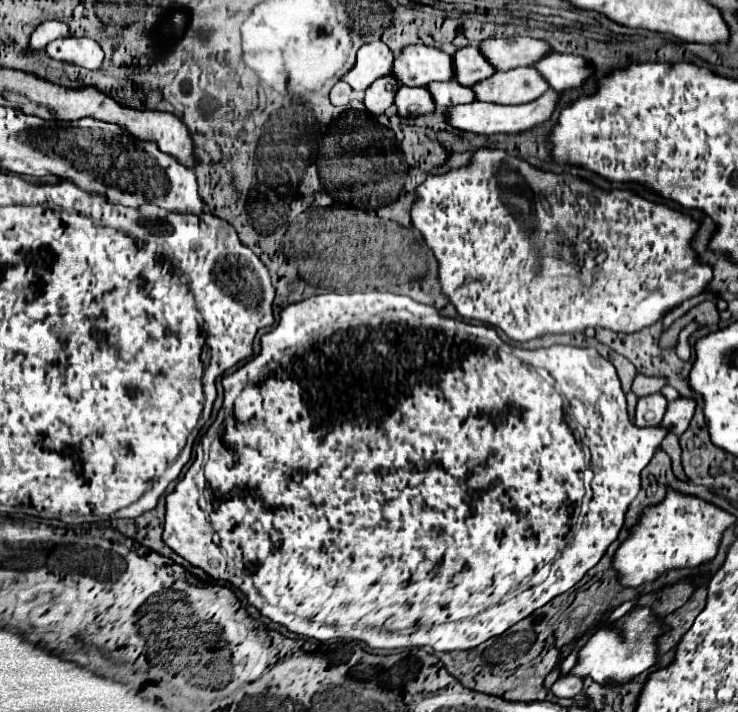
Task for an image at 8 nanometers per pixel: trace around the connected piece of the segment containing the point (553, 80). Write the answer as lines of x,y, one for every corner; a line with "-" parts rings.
550,53
534,67
542,71
542,77
548,79
550,87
556,91
582,87
594,75
594,67
574,53

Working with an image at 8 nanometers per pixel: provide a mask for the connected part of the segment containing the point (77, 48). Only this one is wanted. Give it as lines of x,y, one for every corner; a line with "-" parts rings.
68,37
68,39
56,39
46,47
46,53
52,59
64,59
72,61
86,69
98,69
102,63
102,49
94,39
88,37

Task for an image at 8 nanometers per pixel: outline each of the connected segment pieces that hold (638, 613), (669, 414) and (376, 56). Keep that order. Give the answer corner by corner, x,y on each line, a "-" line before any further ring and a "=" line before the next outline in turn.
636,607
630,613
626,613
622,619
600,627
590,637
590,641
578,651
578,661
570,673
578,677
590,675
596,683
632,681
638,673
650,669
656,663
656,637
662,631
664,629
654,619
648,607
=
678,397
678,399
668,403
668,409
666,409
662,425
666,429
670,429
672,433
682,435
690,425
694,409
696,409
696,401
692,397
=
370,41
358,49
356,65
342,79
354,91
366,91
372,81
390,75
394,67
394,53
382,41

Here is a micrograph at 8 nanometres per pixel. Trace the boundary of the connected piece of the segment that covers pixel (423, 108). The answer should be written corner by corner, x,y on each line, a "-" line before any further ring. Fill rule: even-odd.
398,87
398,95
394,101
398,113
406,115
424,115
434,111
434,99
426,87

